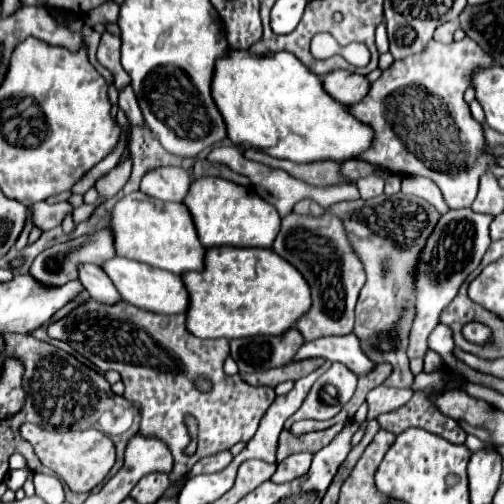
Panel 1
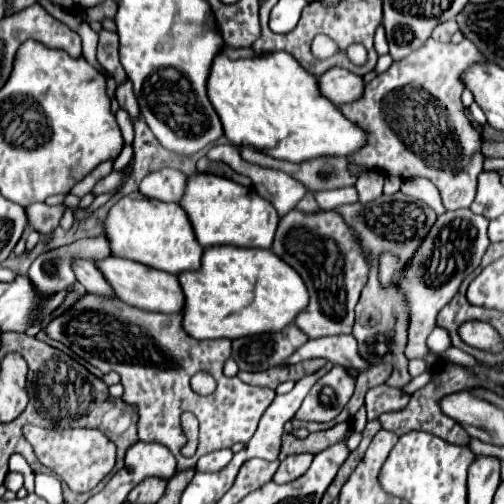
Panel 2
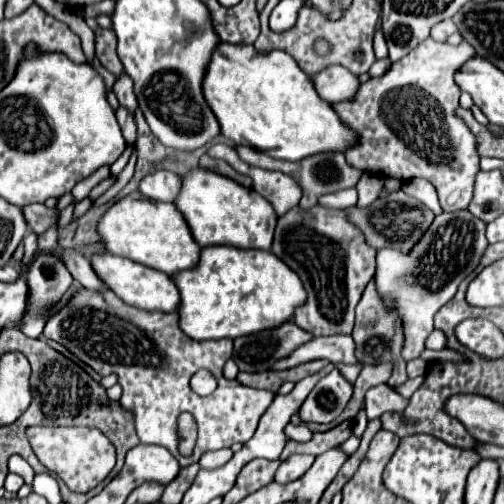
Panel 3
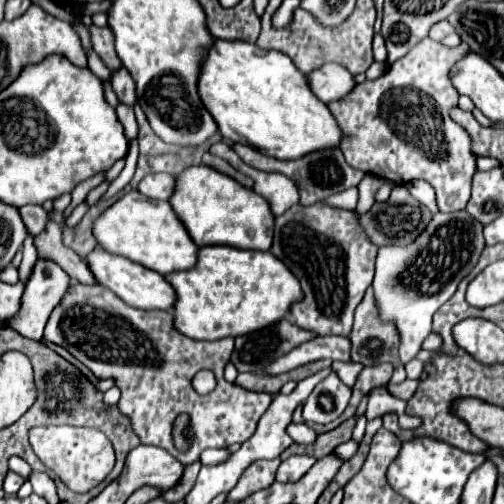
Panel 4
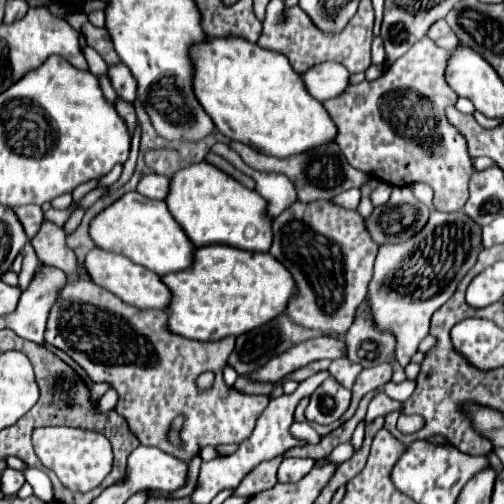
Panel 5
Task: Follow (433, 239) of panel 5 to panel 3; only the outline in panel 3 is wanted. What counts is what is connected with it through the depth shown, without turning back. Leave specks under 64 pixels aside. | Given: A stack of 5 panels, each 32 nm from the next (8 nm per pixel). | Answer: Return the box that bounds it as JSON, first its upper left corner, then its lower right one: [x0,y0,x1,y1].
[376,210,486,360]

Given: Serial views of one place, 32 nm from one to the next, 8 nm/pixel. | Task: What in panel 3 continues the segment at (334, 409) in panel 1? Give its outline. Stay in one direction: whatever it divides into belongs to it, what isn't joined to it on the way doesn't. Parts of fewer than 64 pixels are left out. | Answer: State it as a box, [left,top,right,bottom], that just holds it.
[300,368,352,422]

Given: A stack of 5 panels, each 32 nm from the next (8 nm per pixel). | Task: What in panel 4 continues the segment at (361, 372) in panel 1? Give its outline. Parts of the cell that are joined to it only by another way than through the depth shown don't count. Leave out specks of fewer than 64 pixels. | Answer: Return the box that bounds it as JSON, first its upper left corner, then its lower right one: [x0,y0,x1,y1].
[264,336,352,374]

